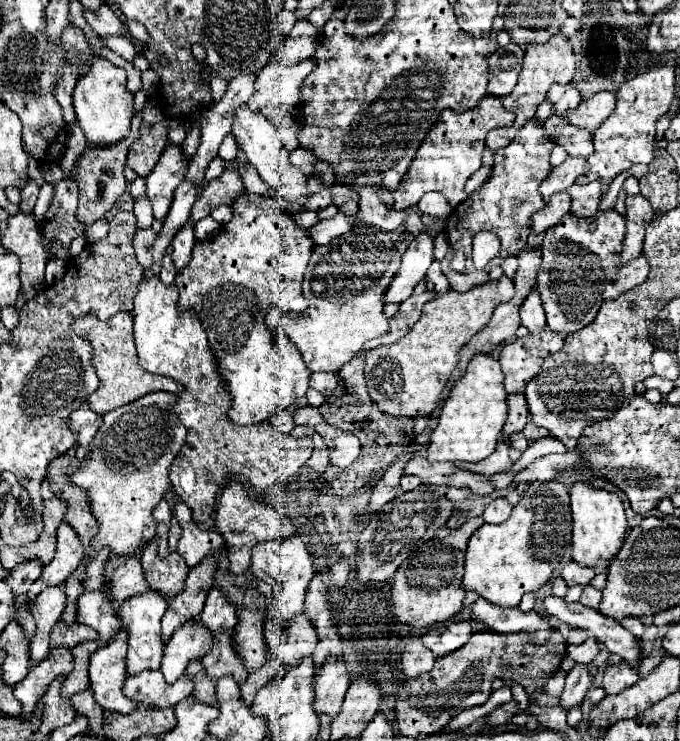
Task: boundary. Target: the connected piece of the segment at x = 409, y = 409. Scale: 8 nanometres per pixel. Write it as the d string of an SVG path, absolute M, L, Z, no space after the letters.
M502 277L500 281L488 281L482 287L474 287L466 293L458 293L458 291L440 293L438 299L426 303L422 309L420 321L414 323L412 331L406 337L402 337L394 345L380 345L380 347L366 353L364 377L366 377L366 389L370 393L372 403L376 403L378 409L386 415L396 415L396 417L426 417L426 415L430 415L438 407L438 401L442 399L442 391L446 389L446 385L460 361L460 349L482 327L486 327L486 323L492 317L492 311L500 303L510 301L512 293L514 293L512 279Z

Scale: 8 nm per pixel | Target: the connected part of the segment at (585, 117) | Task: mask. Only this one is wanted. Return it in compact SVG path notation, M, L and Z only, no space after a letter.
M610 91L594 93L592 97L584 99L576 109L572 109L568 113L568 121L574 127L580 127L580 129L586 129L592 133L610 117L610 113L614 111L614 103L616 103L614 93L610 93Z

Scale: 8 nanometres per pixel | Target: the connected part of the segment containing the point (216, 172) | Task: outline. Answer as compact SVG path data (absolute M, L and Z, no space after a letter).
M217 156L210 162L205 172L205 179L208 181L216 179L220 177L224 170L224 160Z

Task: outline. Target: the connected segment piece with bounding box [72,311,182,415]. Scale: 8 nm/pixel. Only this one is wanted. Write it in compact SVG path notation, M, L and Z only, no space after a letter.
M120 311L114 317L110 317L108 321L100 321L94 315L86 315L86 317L78 319L72 325L72 329L78 337L86 339L92 345L92 365L94 365L96 375L100 379L100 387L92 395L88 395L86 401L94 413L104 415L116 407L122 407L126 403L136 401L138 397L144 397L146 393L154 393L154 391L178 393L178 389L182 389L182 385L178 381L174 381L170 377L152 375L138 365L138 353L134 347L130 313Z

